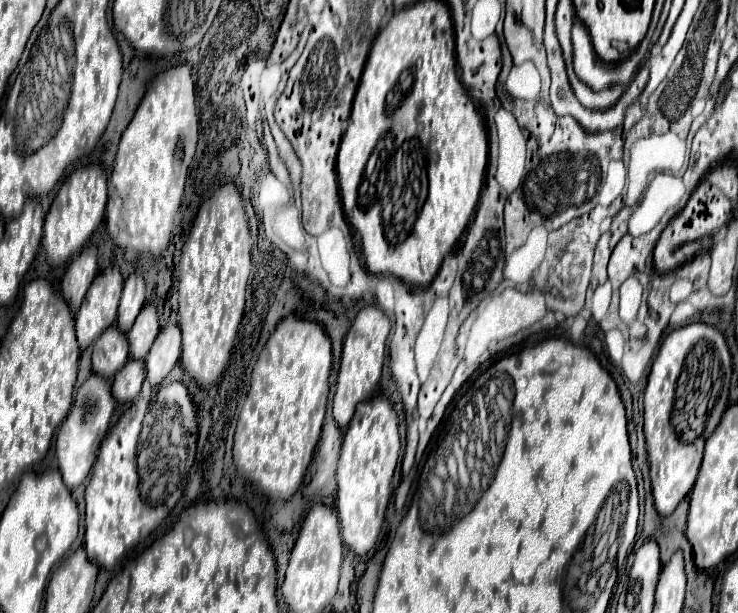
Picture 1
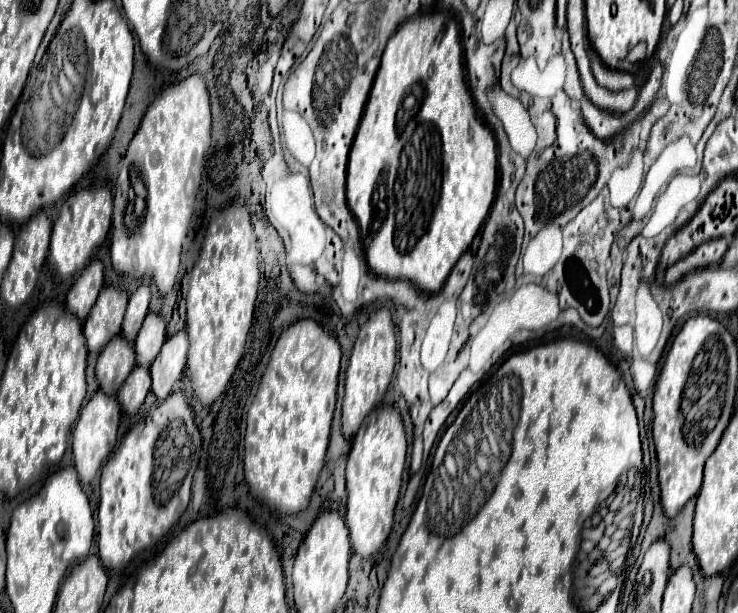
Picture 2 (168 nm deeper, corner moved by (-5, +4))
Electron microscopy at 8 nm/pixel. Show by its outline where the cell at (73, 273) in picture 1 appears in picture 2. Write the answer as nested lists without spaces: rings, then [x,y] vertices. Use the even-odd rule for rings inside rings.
[[[96,259],[80,273],[80,277],[70,287],[70,291],[66,295],[68,311],[72,315],[76,315],[80,321],[84,321],[88,311],[92,309],[96,297],[98,297],[98,291],[102,289],[102,283],[104,283],[102,261]]]

